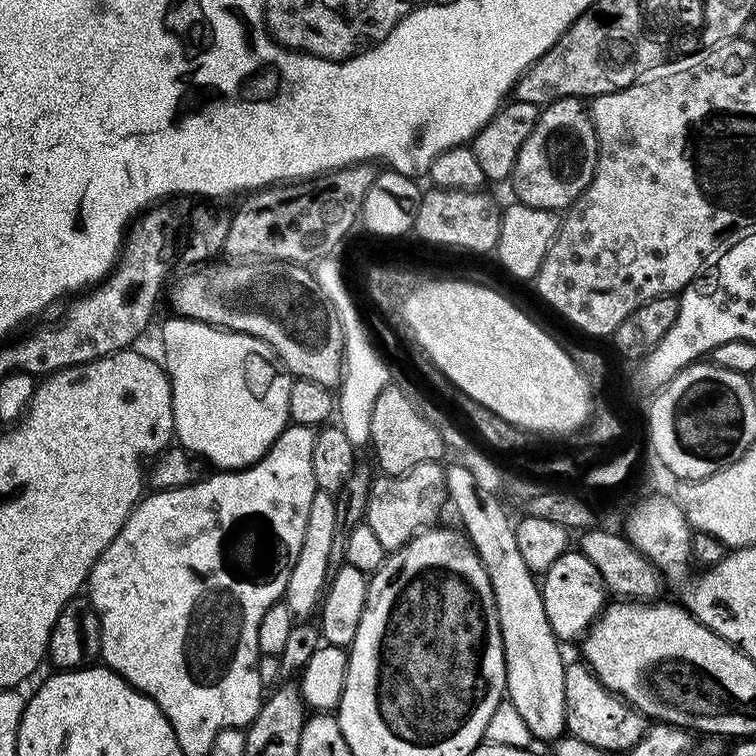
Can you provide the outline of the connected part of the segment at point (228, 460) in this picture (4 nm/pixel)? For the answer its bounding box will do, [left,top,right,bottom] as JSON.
[160,315,290,470]

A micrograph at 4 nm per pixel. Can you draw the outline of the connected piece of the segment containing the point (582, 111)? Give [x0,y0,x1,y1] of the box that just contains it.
[510,96,598,212]

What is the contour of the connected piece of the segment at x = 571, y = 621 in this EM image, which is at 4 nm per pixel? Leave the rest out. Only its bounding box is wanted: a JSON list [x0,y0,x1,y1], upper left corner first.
[540,550,606,640]

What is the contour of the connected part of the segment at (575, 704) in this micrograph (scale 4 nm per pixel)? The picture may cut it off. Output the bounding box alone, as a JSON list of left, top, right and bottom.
[565,663,630,753]

